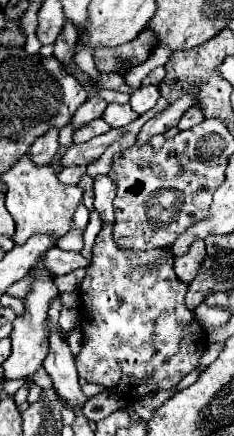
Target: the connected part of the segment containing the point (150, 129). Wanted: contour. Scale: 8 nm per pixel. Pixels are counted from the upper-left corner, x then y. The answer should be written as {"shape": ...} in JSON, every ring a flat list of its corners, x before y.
{"shape":[[184,95,184,97,180,97,176,103,168,105,162,113,158,113,158,115,152,117,148,123,144,123,144,127,142,127,140,133,138,133,136,145,148,145,148,143,150,143,150,137,160,135,160,133,164,133,164,131,176,127,178,121,180,121,180,117,182,117,182,113,184,113,190,105,194,105,194,97,192,97,192,95]]}

